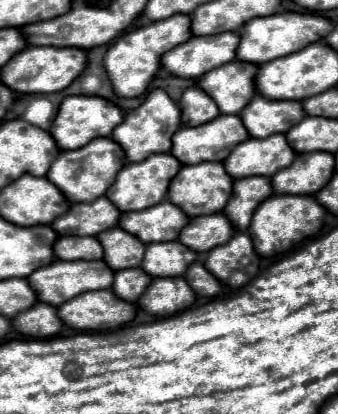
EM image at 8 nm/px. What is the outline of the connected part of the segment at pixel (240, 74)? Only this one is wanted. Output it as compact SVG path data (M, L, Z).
M230 61L200 77L198 87L218 105L220 113L238 115L256 95L258 65Z

